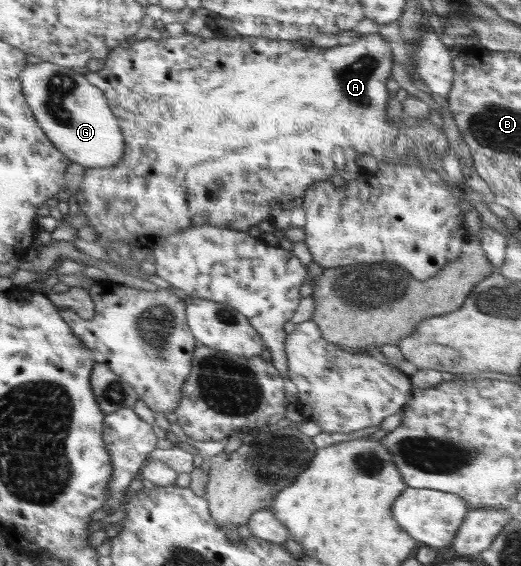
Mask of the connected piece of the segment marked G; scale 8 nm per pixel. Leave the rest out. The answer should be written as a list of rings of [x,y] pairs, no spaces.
[[[51,62],[27,64],[19,74],[21,91],[31,107],[37,123],[72,162],[86,168],[113,168],[123,158],[125,137],[119,128],[119,119],[113,115],[103,91],[89,83],[85,75]]]

